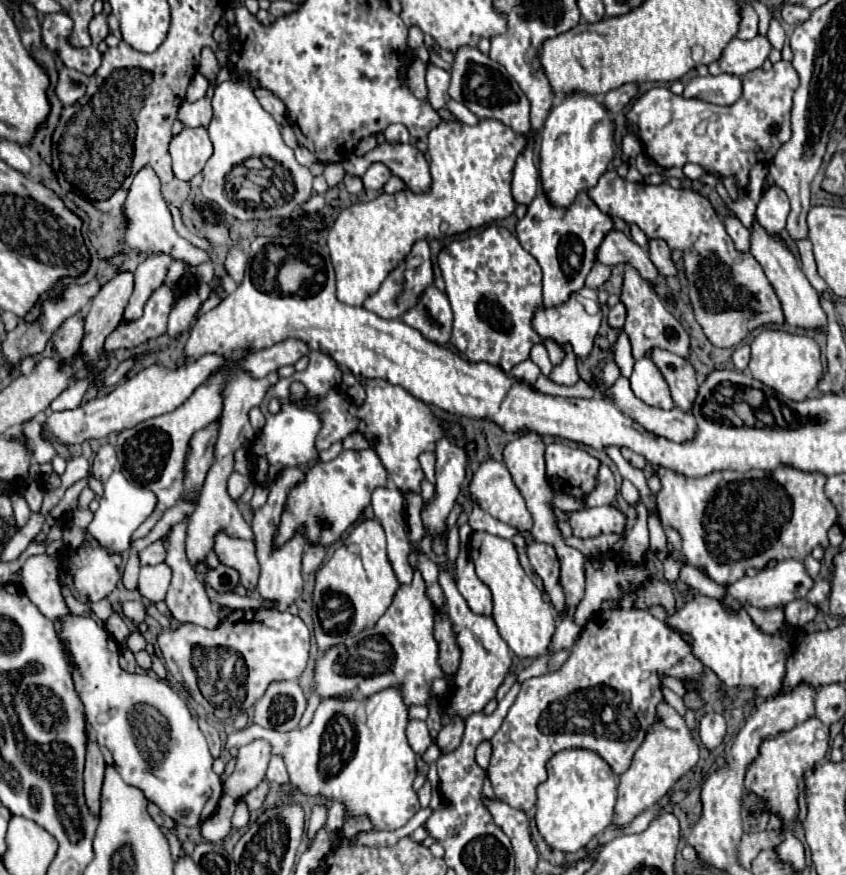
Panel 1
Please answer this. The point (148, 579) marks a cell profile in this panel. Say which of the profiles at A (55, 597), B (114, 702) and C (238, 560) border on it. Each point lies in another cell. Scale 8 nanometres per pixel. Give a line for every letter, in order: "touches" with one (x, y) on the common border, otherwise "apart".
A: apart
B: apart
C: apart

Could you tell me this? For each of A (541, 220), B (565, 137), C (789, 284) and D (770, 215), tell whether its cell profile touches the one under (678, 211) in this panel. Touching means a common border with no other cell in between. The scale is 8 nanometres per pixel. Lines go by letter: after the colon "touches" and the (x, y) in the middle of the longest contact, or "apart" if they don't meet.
A: touches (596, 204)
B: touches (598, 179)
C: touches (770, 284)
D: apart

